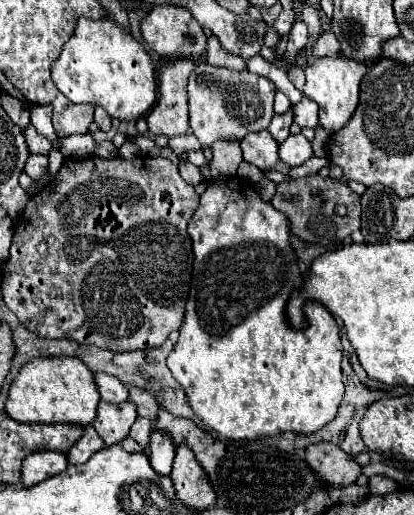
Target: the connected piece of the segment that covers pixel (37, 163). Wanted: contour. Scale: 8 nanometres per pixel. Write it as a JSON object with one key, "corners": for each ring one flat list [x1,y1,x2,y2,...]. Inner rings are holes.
{"corners":[[31,154,27,164,25,164,25,172,33,178,33,180,39,180,45,176,47,172,47,156,43,154]]}

